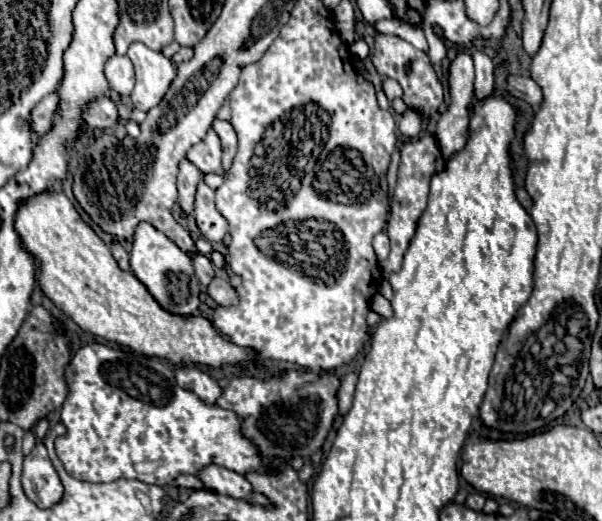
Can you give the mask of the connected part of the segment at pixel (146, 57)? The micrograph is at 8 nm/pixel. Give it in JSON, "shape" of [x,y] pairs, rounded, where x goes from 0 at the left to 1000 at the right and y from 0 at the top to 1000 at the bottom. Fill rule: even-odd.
{"shape":[[[221,81],[211,107],[224,127],[228,150],[218,177],[218,196],[224,207],[244,215],[267,196],[284,154],[294,146],[294,131],[287,131],[287,119],[267,100],[257,100],[234,81]]]}

